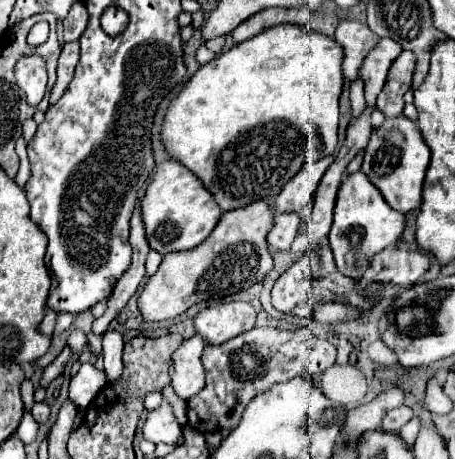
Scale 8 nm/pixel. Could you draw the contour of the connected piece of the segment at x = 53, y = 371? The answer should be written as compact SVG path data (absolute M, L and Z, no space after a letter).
M64 348L62 350L62 354L44 370L44 374L42 374L42 380L40 380L40 386L42 388L46 388L54 378L58 378L60 374L62 374L62 370L64 370L64 366L66 366L66 362L68 362L68 358L70 358L70 348Z

